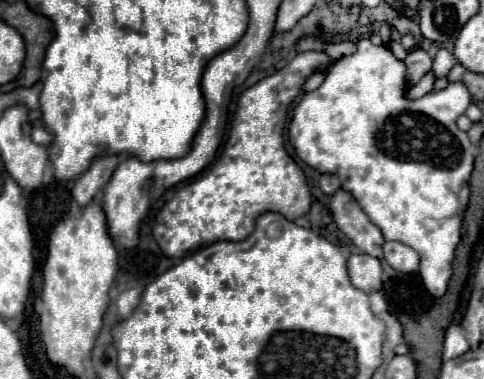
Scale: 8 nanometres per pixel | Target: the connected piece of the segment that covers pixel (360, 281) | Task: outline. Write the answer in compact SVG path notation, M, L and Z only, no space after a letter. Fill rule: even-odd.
M355 253L349 257L347 267L349 267L349 279L357 289L361 289L365 293L375 293L381 289L383 267L381 267L379 259L371 257L371 255Z

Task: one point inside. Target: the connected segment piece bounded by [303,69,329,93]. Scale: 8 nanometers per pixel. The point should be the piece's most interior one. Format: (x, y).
(316, 79)

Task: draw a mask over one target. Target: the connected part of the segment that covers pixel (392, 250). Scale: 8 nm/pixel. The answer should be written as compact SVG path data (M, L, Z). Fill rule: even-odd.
M387 241L383 245L383 251L385 251L385 261L401 271L401 273L415 273L417 267L419 267L419 255L415 249L399 243L399 241Z

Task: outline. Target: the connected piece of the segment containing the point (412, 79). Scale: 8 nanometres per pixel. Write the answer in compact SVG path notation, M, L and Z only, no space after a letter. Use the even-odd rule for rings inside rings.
M413 49L413 51L409 51L409 55L405 59L405 65L407 65L407 83L415 85L431 69L433 59L429 57L427 51Z

